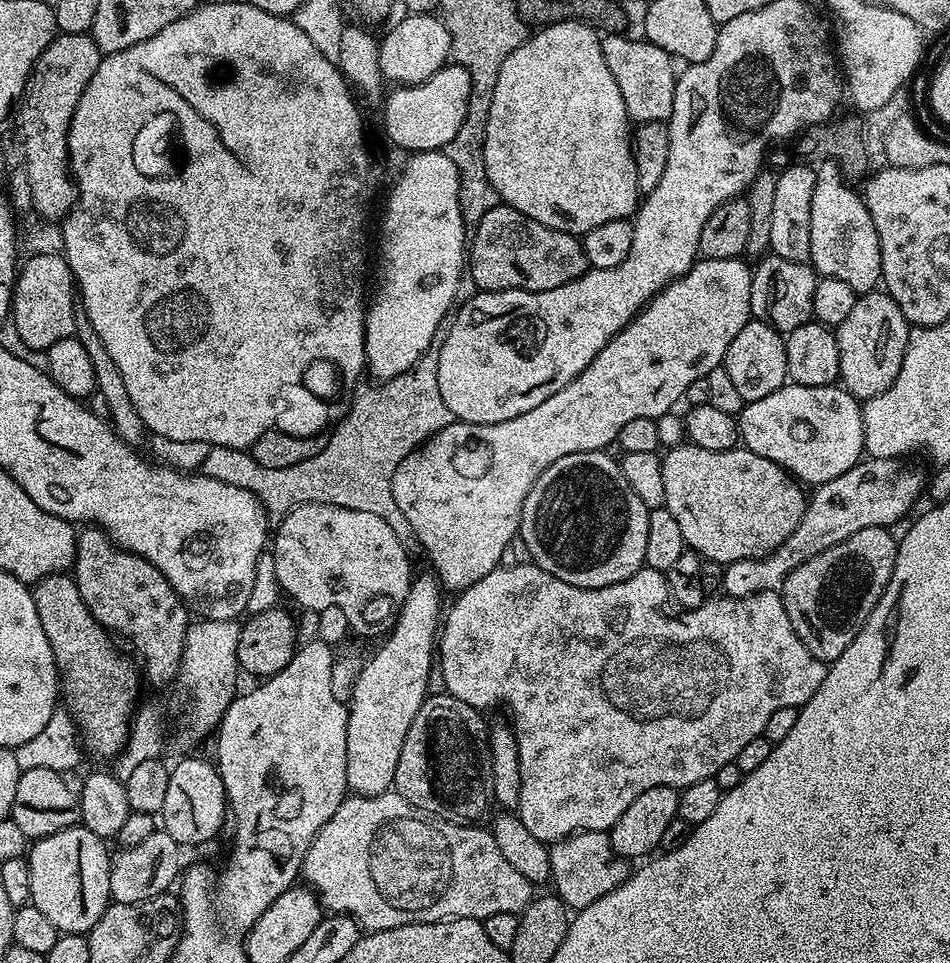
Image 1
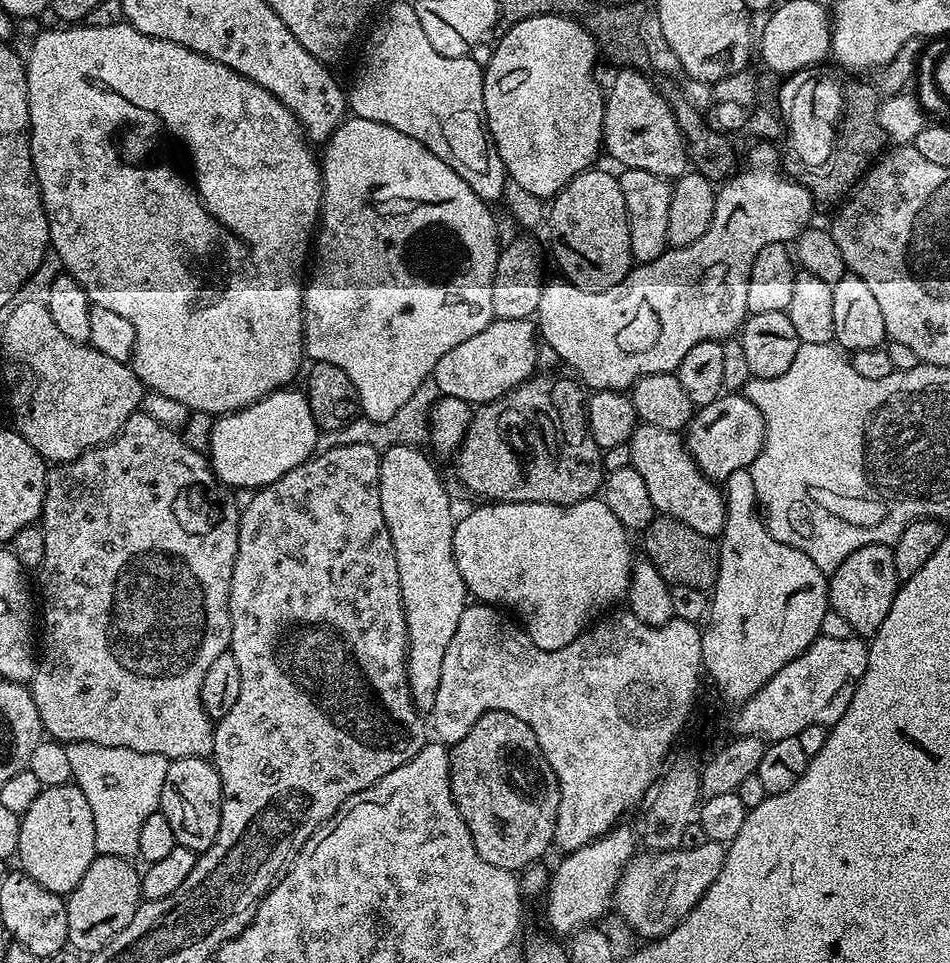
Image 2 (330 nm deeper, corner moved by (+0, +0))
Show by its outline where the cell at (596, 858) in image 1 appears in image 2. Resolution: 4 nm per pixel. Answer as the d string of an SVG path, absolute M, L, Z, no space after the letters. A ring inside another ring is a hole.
M707 840L697 848L675 848L669 852L641 851L624 867L614 897L617 912L640 938L659 938L678 926L710 890L724 865L725 845Z

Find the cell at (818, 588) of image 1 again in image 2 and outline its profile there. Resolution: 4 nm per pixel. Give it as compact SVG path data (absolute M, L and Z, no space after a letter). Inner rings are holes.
M871 544L854 550L828 576L828 602L833 613L837 612L851 631L860 638L871 638L886 622L886 614L890 614L890 602L894 602L894 594L898 587L894 570L894 554L887 544Z

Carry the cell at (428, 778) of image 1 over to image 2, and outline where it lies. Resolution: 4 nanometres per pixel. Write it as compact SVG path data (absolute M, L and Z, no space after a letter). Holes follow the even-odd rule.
M509 712L482 714L466 738L451 745L450 766L452 797L458 806L458 814L462 814L462 822L466 822L470 830L470 838L478 854L482 854L486 862L513 874L543 861L548 847L551 849L554 844L560 787L550 762L546 762L546 754L542 754L542 746L538 746L538 738L534 738L534 730L530 730L522 718L514 718L514 714Z

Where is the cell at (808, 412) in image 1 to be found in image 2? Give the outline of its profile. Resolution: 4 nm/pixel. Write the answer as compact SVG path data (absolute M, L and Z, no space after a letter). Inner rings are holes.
M722 394L714 402L697 407L686 429L688 453L711 480L722 482L734 470L751 469L764 445L764 419L743 394Z

